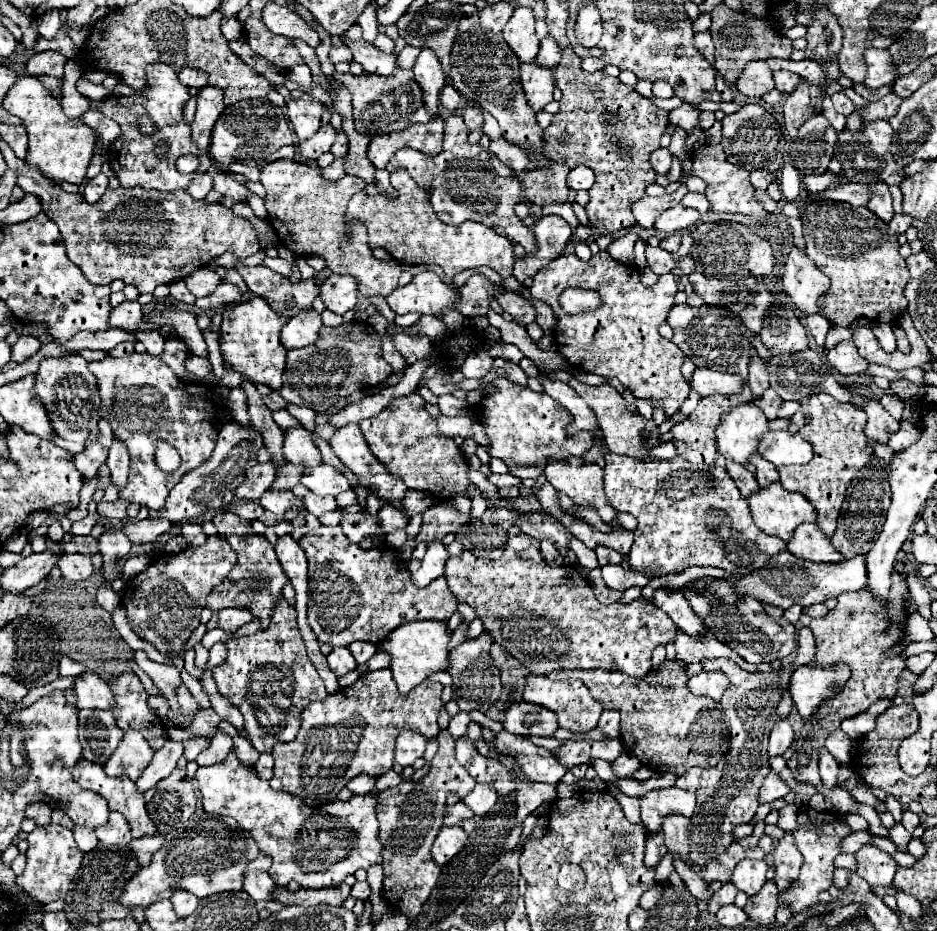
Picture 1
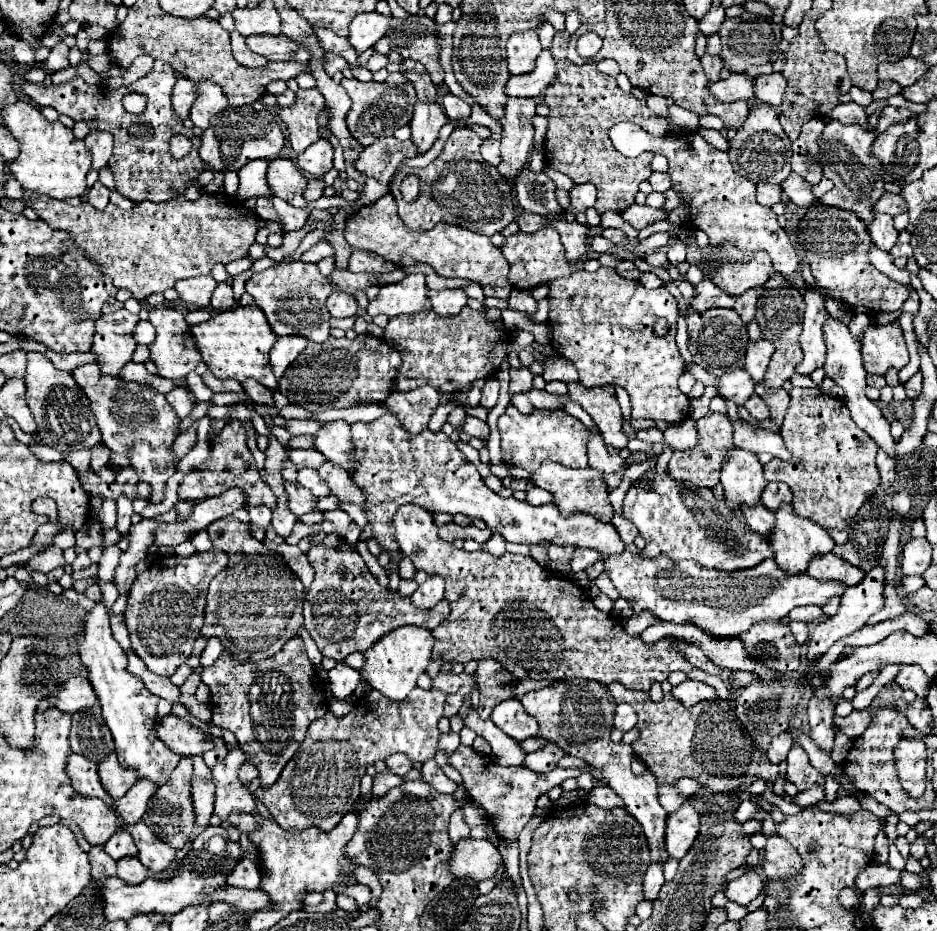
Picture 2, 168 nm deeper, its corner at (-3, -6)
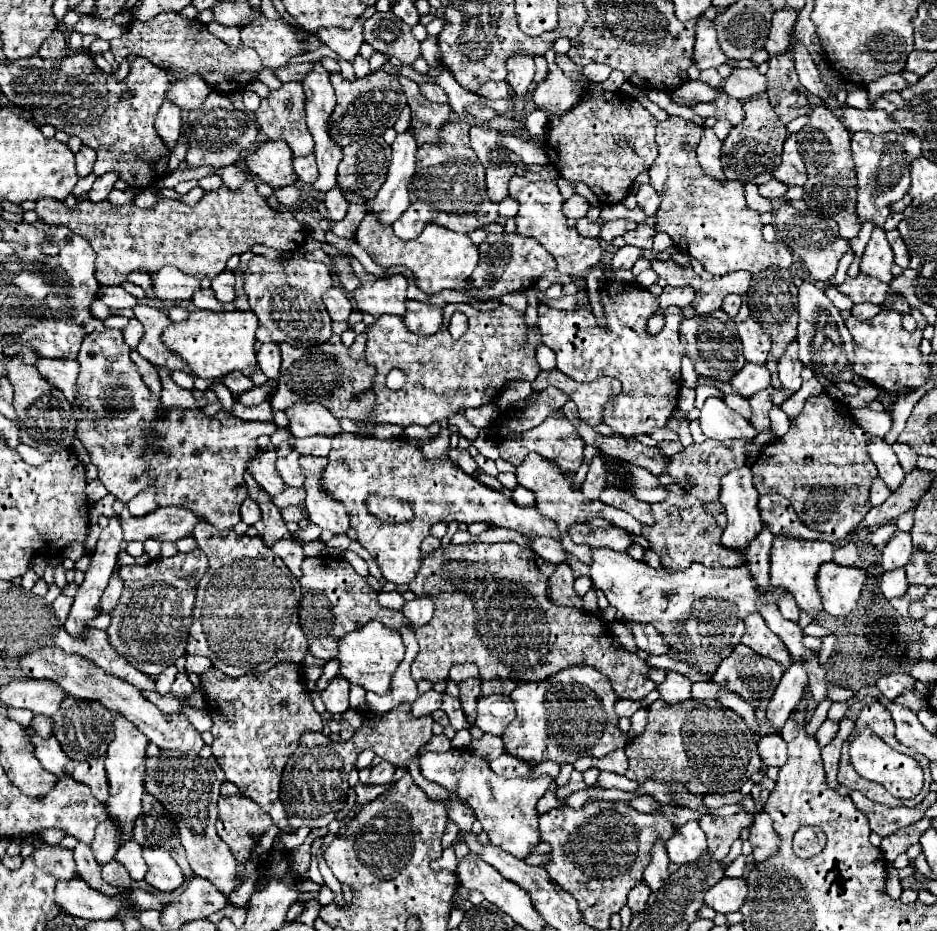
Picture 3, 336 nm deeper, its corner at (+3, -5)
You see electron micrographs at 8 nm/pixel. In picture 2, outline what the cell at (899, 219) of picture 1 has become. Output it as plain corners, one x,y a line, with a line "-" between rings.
903,230
903,232
899,232
899,240
897,240
897,244
893,246
893,250
891,250
891,254
897,258
897,256
903,256
903,258
911,258
913,256
913,250
909,248
909,234

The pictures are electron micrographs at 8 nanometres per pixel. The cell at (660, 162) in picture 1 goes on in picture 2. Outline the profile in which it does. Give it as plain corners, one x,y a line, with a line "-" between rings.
655,172
655,174
649,178
649,184
653,186
655,192
661,192
661,194
665,194
665,192
671,188
671,180
669,180
667,174
663,174
663,172

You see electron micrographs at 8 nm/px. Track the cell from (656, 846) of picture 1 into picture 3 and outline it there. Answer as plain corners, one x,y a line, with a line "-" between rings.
639,881
639,883
629,891
627,905
631,907
631,911
633,911
633,913
639,913
639,911
643,911
643,909
645,909
649,893
651,893
651,889
649,889
649,885
647,885
645,881

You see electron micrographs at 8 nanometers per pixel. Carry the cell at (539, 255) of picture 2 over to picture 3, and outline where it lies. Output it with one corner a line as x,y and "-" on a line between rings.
501,233
501,235
487,235
487,239
479,245
479,267
473,271
473,289
467,295
473,295
479,301
501,299
513,291
527,291
537,283
537,279
545,271
555,269
555,259
537,243
537,239
517,235
517,233

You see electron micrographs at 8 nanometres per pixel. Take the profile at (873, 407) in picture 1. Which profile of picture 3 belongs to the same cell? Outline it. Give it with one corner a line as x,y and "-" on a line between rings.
875,477
873,483
871,483
871,503
873,505
881,505
889,495
891,495
891,491
885,485
885,481
881,477

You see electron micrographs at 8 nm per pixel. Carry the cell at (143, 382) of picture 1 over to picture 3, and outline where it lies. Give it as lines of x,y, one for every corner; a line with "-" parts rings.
41,359
35,367
39,367
41,375
49,379
69,403
77,401
77,375
79,375
79,363
77,361
65,361
65,359

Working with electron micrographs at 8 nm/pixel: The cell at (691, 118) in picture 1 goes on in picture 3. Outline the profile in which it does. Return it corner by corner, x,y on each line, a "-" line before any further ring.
705,129
701,143
697,147
697,159
709,175
713,175
717,179
725,179
719,155
721,155
721,141
717,139
717,135
711,129

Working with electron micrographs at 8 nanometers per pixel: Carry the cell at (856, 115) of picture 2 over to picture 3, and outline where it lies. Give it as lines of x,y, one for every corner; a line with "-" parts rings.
845,105
845,107
841,107
841,111
843,111
843,123
845,123
845,127
851,133
855,133
855,131
867,131
871,135
879,135
879,133
899,131
901,129
881,109
861,111
861,109
855,109
851,105

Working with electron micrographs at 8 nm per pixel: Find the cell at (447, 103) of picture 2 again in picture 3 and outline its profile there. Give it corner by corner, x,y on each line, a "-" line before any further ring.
425,83
425,85
421,85
419,89
421,89
421,93
423,93
429,101
433,101
433,103
449,103
447,93
445,93
439,85
435,85
435,83

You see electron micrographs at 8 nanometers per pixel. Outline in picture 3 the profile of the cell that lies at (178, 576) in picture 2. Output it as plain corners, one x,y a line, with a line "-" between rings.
195,549
191,553
179,553
175,557
161,557
153,559
147,565
131,565
121,567
121,579
123,579
123,593
117,603
117,607
111,611
111,625
107,629
109,643
129,659
139,671
145,671
149,677
157,677
167,665
175,663
183,653
189,639
189,627
193,623
193,605
197,597
197,585
201,577
205,575
209,567
207,555
201,549

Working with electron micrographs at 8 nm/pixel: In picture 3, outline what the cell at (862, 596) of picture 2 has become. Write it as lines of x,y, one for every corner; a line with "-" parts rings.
795,659
789,665
789,669
783,673
783,677
771,697
771,703
767,707
769,721
775,731
783,729
785,721
789,719
789,713
801,701
801,697
807,689
807,683
809,683
809,675
807,675
807,669
803,669
803,659

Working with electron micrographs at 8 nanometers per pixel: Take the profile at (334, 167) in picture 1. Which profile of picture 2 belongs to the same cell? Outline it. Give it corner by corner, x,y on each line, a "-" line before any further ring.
311,178
309,184
307,184
307,188
305,188
305,194
303,194
303,196
305,196
307,202
311,202
311,200
321,198
321,196
323,196
323,190
325,190
325,182
319,180
319,178

